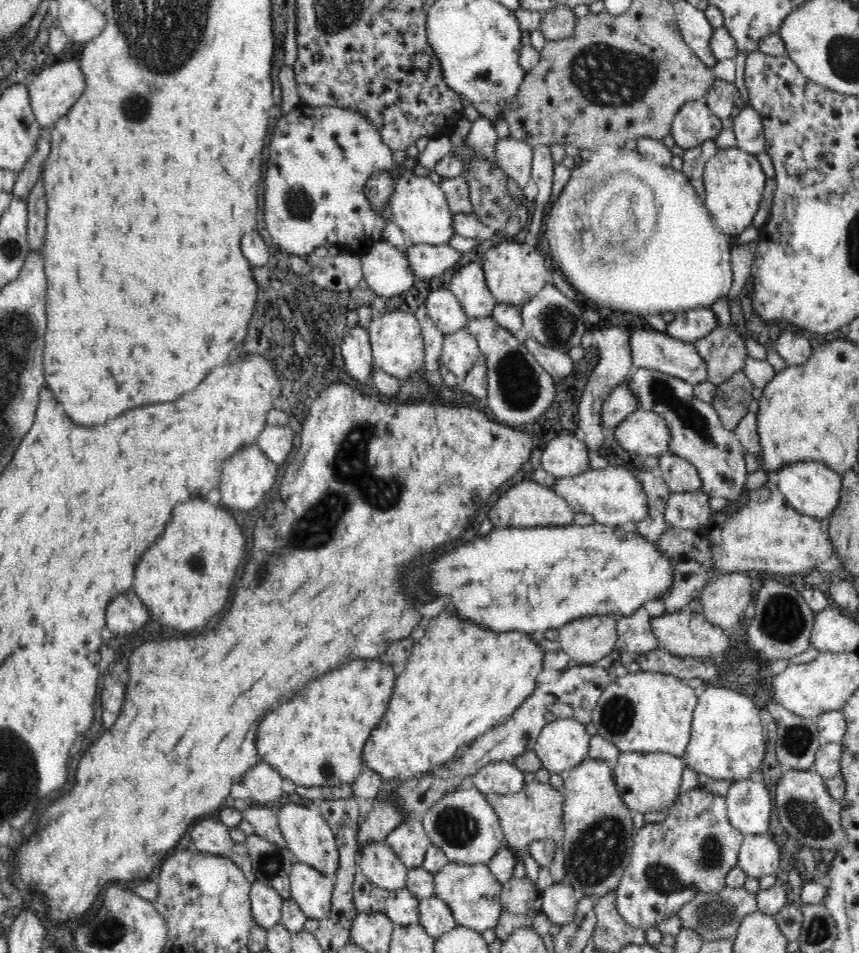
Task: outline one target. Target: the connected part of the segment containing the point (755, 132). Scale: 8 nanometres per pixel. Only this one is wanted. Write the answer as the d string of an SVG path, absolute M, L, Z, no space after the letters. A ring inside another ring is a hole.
M749 103L747 106L741 106L737 113L732 124L737 148L751 156L756 156L765 150L764 125L761 116Z

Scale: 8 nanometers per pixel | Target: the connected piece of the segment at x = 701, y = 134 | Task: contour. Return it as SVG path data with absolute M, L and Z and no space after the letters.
M705 99L686 101L674 115L673 122L670 134L674 138L675 145L684 150L696 148L706 140L715 139L722 131L722 120L710 110Z

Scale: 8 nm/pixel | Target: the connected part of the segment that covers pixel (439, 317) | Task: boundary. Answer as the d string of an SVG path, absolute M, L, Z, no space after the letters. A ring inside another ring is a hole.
M449 289L431 290L425 299L427 315L444 335L450 335L467 326L467 316L460 301Z

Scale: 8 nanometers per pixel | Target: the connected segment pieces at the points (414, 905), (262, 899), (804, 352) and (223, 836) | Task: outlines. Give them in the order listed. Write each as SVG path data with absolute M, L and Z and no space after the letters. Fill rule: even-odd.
M402 888L390 891L385 900L385 915L394 925L410 926L419 923L419 900L408 891Z
M258 880L251 884L249 899L253 921L268 931L281 922L281 904L279 892Z
M790 328L780 333L774 347L788 366L805 364L814 352L811 341Z
M202 819L190 830L191 848L195 851L208 853L218 857L229 857L235 846L230 837L229 828L222 822Z

